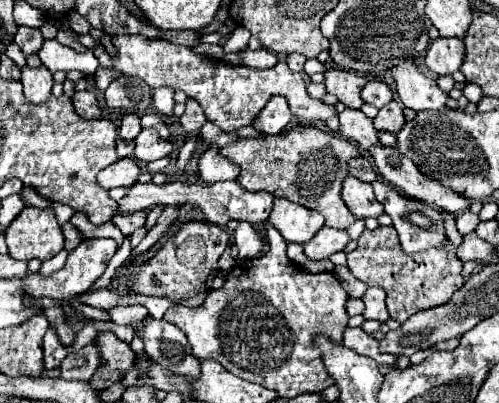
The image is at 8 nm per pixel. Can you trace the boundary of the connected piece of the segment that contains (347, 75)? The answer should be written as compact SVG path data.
M331 68L325 72L325 86L327 92L337 96L339 102L343 102L347 108L361 108L363 100L359 96L361 88L367 84L367 78L349 70Z

